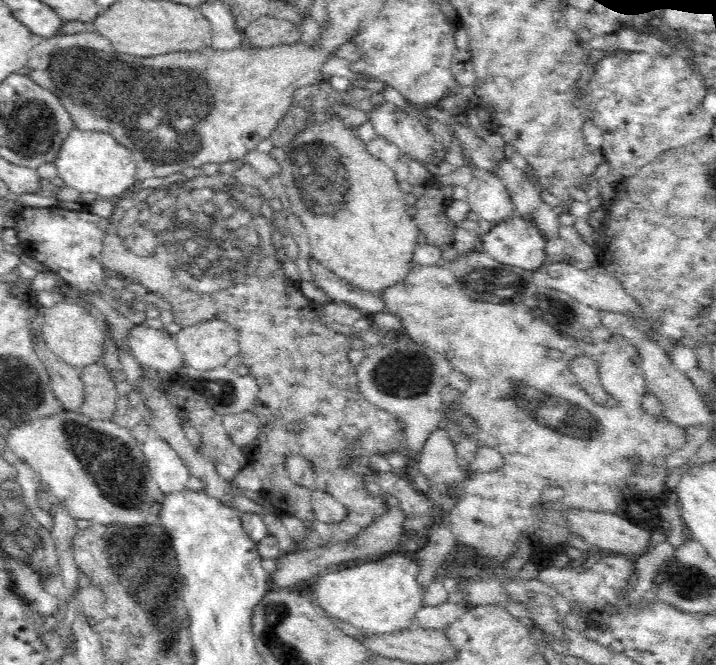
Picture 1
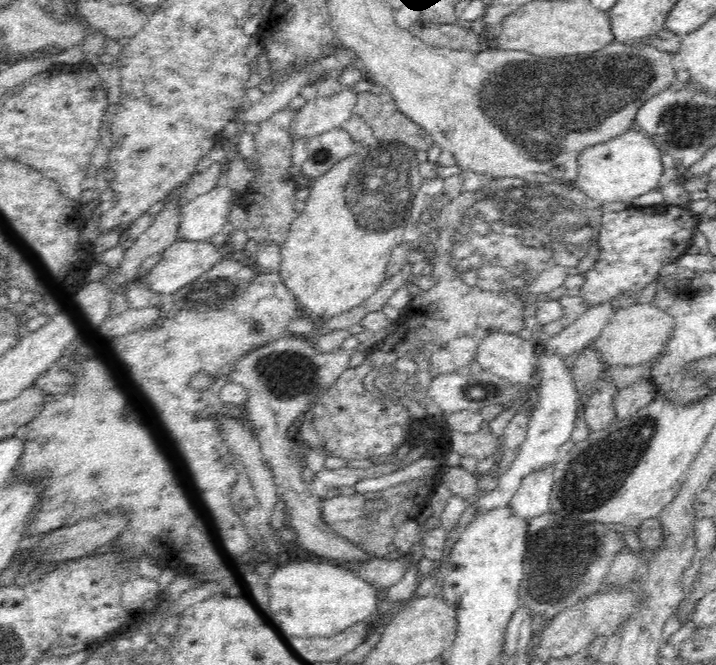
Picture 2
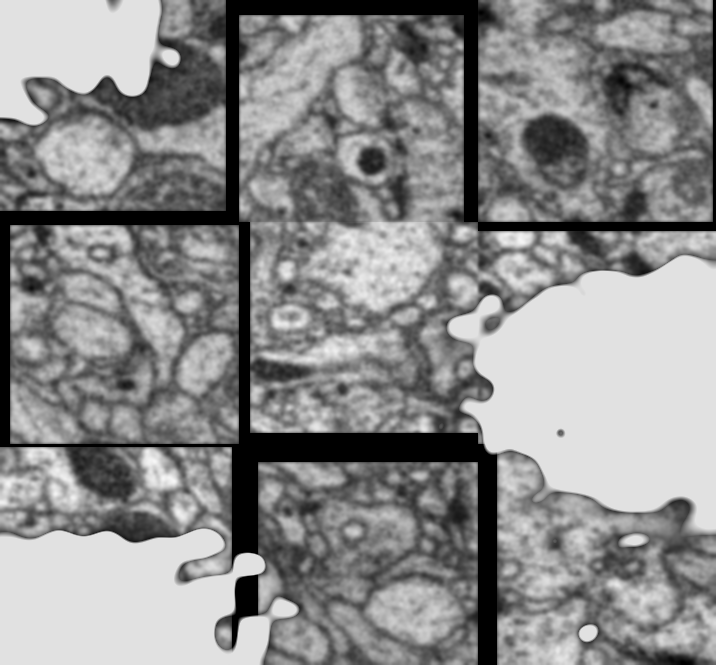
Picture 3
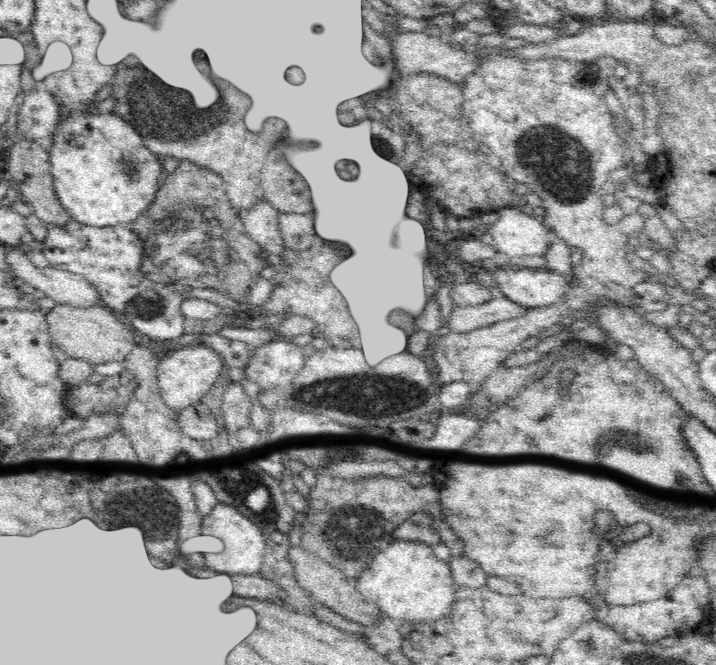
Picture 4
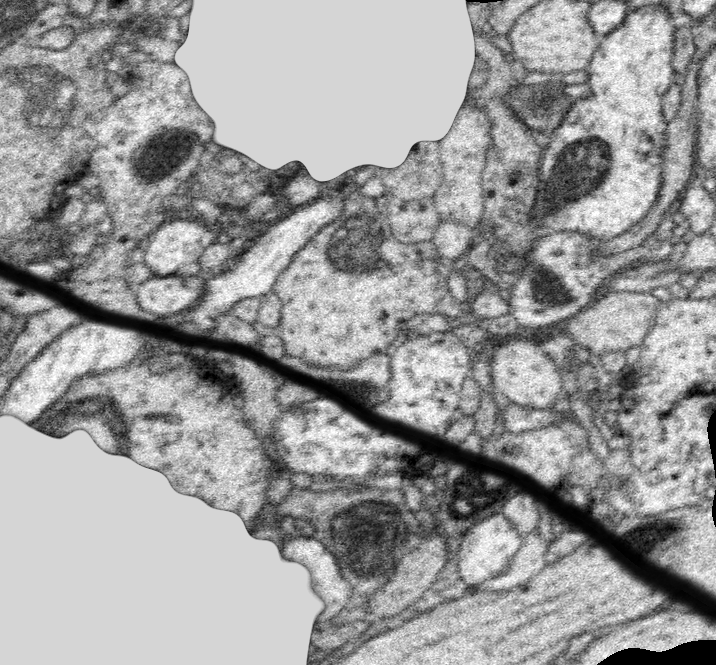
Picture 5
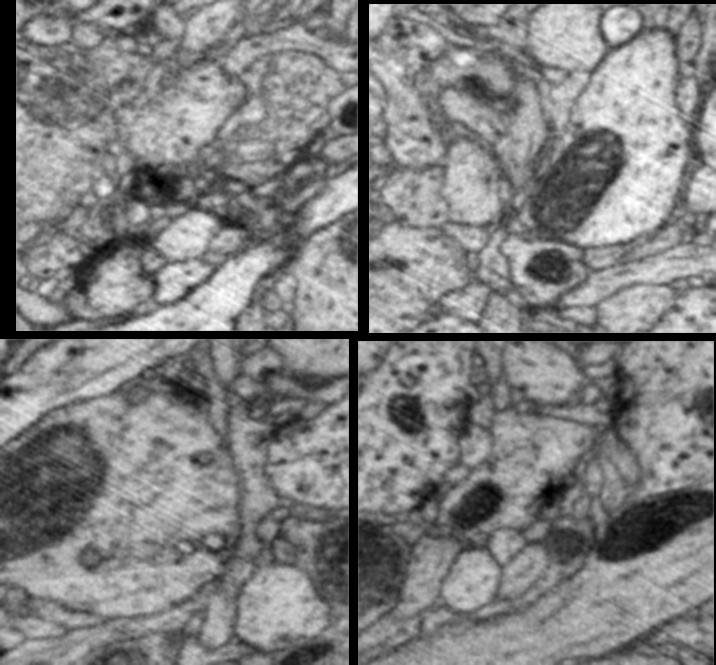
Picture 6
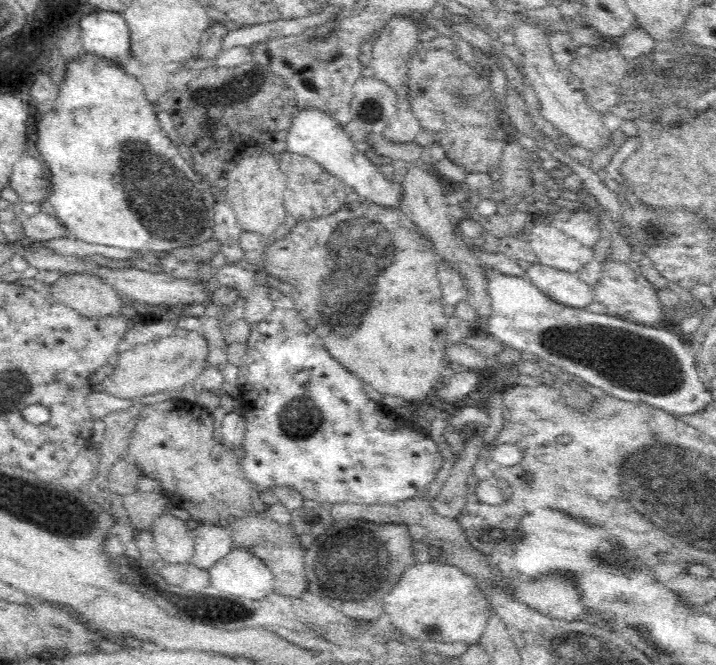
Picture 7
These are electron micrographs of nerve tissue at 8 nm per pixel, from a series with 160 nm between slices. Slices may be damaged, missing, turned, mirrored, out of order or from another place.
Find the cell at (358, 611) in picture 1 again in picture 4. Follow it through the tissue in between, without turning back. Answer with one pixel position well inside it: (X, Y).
(407, 582)

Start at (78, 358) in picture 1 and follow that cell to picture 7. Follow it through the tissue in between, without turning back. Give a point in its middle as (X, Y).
(90, 296)

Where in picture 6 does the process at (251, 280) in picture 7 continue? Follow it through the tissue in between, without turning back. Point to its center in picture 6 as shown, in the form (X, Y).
(468, 303)

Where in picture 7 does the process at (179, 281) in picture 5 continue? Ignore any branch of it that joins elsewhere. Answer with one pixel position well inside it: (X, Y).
(561, 288)

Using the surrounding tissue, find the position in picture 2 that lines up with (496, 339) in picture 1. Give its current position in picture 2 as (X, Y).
(200, 354)

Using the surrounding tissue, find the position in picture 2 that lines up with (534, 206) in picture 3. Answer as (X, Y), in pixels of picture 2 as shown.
(168, 213)

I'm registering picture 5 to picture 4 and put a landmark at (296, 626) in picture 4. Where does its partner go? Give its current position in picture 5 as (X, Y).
(425, 630)

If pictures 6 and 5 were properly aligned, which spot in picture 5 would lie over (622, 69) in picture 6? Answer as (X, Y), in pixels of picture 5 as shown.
(609, 73)

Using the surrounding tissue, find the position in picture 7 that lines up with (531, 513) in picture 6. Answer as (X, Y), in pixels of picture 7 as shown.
(182, 505)

